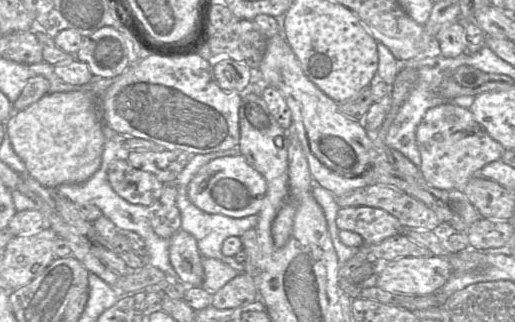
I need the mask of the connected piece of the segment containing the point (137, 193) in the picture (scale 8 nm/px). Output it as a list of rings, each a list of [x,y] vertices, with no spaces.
[[[118,158],[109,165],[108,181],[119,196],[144,206],[157,201],[166,186],[154,174],[134,168],[125,158]]]

